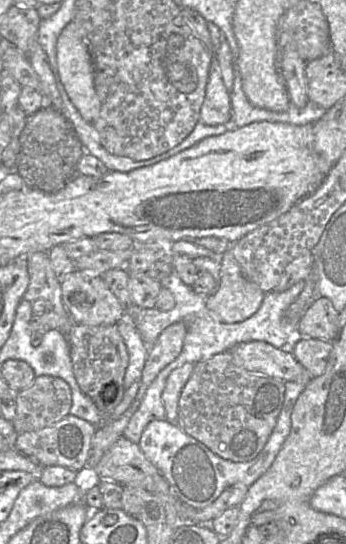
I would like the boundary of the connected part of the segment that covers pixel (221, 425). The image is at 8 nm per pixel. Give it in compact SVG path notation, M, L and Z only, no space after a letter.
M224 351L195 364L180 395L177 424L221 458L233 462L248 462L253 460L267 443L282 410L284 394L284 381L237 366L231 352Z

